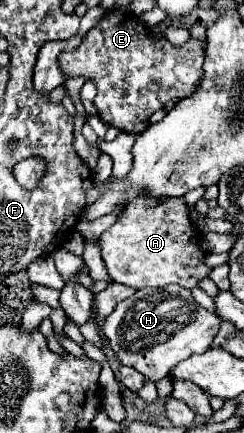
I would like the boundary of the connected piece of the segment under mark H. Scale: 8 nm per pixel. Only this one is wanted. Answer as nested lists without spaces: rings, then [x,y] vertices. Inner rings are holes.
[[[171,284],[169,288],[141,288],[137,290],[129,300],[123,300],[117,304],[115,312],[109,314],[101,326],[101,332],[109,344],[109,348],[117,354],[119,362],[123,366],[131,366],[137,372],[145,376],[145,382],[159,382],[165,376],[171,374],[171,368],[175,368],[181,360],[189,358],[191,354],[201,354],[211,348],[213,338],[219,332],[219,316],[207,312],[203,306],[199,306],[191,290]]]

